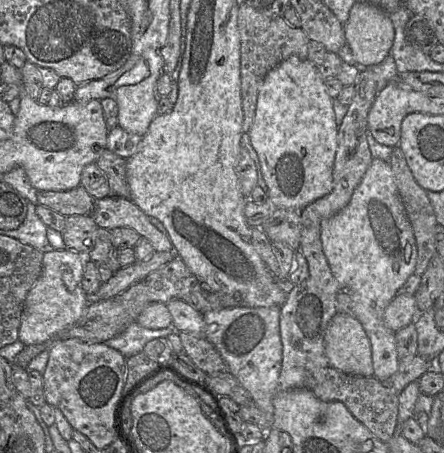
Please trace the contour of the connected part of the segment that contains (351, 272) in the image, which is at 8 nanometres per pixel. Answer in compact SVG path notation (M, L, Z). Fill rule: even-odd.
M373 158L348 205L337 214L322 221L321 241L323 252L340 290L346 292L351 298L351 313L360 321L370 340L373 376L382 382L398 370L399 364L395 332L385 326L383 314L389 303L397 296L397 291L414 274L417 261L413 229L388 162Z

